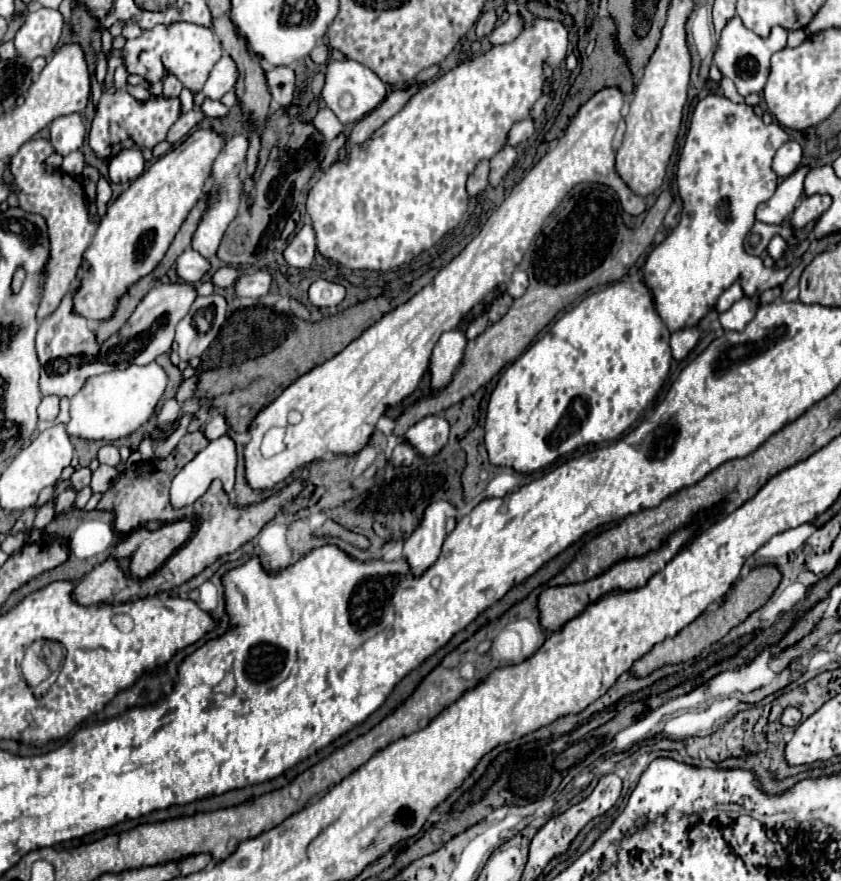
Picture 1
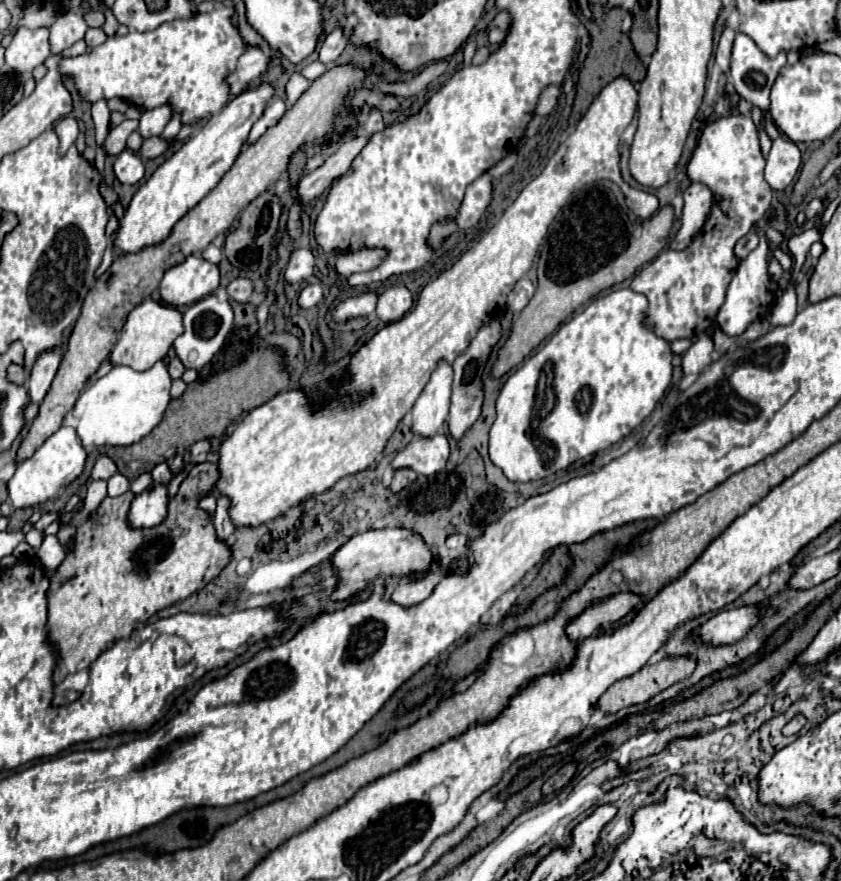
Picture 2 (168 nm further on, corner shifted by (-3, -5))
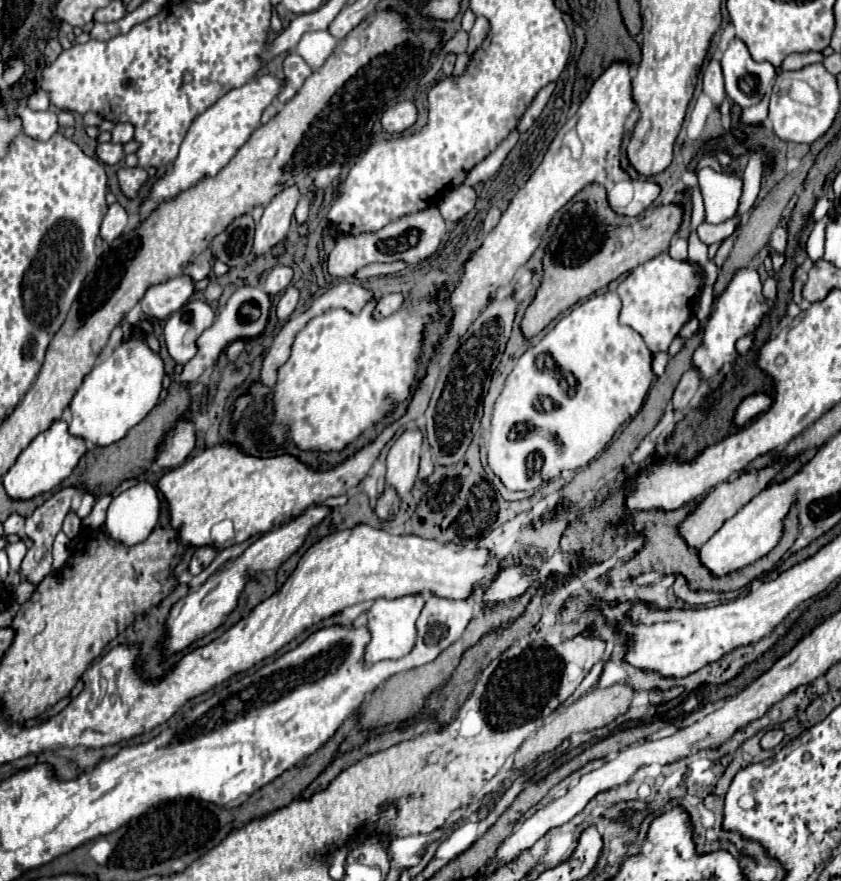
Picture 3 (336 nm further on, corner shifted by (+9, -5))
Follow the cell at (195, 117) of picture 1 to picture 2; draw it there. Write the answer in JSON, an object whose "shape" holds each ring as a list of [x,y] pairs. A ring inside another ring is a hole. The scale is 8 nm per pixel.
{"shape":[[[148,137],[148,139],[144,139],[144,143],[142,143],[142,147],[140,147],[138,153],[140,153],[142,157],[146,157],[146,159],[154,159],[154,157],[162,155],[162,153],[166,151],[166,147],[168,147],[168,141],[166,141],[166,139]]]}

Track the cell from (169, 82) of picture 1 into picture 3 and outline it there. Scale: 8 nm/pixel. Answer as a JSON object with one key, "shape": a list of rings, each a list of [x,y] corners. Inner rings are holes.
{"shape":[[[116,123],[112,129],[112,141],[114,143],[128,143],[134,139],[134,127],[130,123]]]}

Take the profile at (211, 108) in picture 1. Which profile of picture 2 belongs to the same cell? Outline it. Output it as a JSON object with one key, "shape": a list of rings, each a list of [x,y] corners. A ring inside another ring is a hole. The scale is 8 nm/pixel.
{"shape":[[[220,7],[210,13],[194,13],[190,19],[174,19],[154,31],[132,31],[124,37],[112,35],[90,53],[62,57],[58,69],[74,81],[78,95],[86,103],[120,97],[142,111],[168,105],[172,115],[180,115],[182,125],[206,121],[230,101],[226,77],[236,69],[236,61],[248,51],[238,27],[232,23],[234,7]]]}

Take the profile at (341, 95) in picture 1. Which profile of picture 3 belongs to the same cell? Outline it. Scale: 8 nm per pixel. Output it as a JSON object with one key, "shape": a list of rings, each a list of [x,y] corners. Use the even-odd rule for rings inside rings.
{"shape":[[[400,101],[394,107],[388,107],[388,111],[384,111],[380,121],[388,133],[402,133],[410,125],[414,125],[416,107],[412,101]]]}

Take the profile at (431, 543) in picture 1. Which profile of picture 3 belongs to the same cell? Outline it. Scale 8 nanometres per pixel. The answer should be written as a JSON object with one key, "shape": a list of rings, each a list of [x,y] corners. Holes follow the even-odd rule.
{"shape":[[[422,593],[416,595],[404,595],[398,599],[376,599],[368,613],[368,629],[372,635],[372,641],[366,647],[364,661],[376,663],[382,659],[400,659],[404,657],[412,647],[416,639],[416,619],[424,607],[426,599]]]}

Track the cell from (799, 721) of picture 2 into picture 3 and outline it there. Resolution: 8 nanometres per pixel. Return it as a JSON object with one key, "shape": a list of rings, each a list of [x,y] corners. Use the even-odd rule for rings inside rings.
{"shape":[[[770,729],[770,731],[766,731],[766,735],[762,737],[762,741],[760,741],[760,745],[762,745],[762,749],[772,749],[772,747],[776,747],[780,741],[782,741],[782,737],[784,737],[784,731],[782,729]]]}

